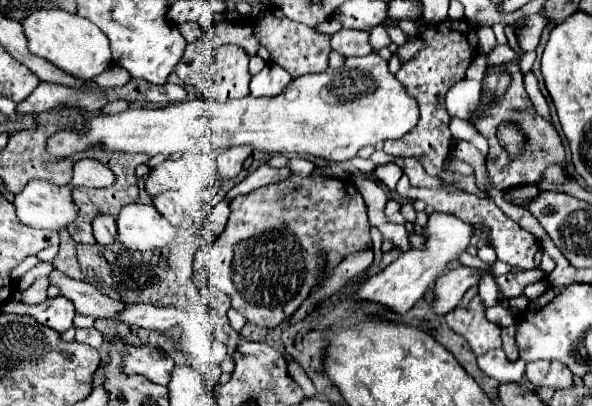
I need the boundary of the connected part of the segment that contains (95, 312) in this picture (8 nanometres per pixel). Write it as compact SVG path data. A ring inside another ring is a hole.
M57 269L49 275L49 283L59 287L61 295L73 301L77 315L93 315L97 319L97 317L111 317L123 309L121 301L105 297L93 285L71 279Z

